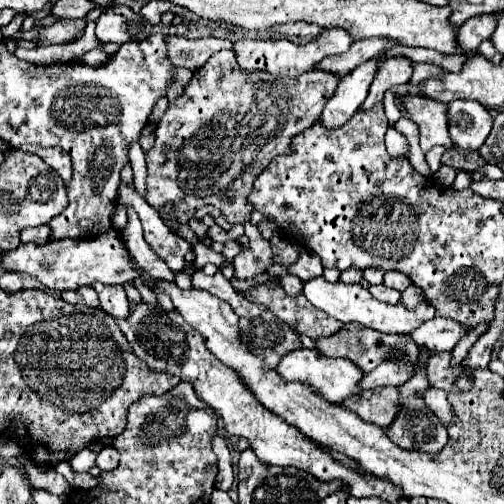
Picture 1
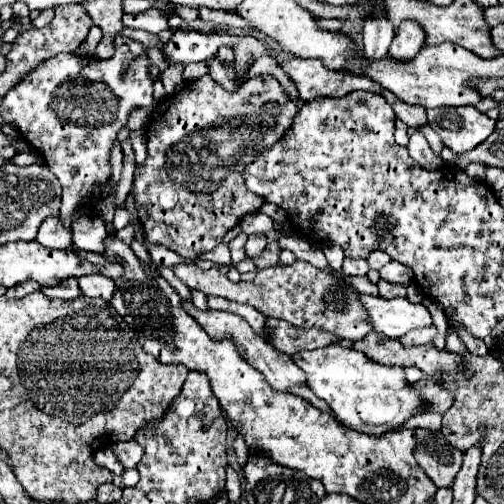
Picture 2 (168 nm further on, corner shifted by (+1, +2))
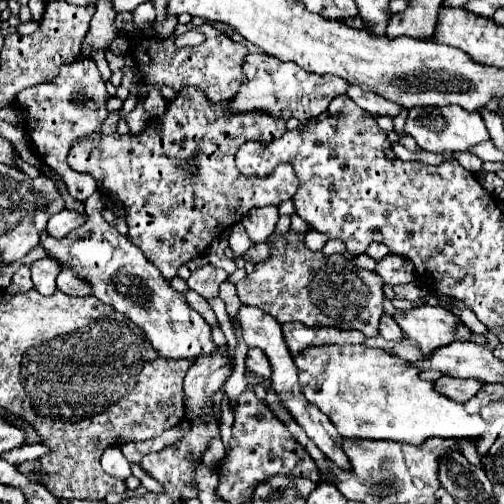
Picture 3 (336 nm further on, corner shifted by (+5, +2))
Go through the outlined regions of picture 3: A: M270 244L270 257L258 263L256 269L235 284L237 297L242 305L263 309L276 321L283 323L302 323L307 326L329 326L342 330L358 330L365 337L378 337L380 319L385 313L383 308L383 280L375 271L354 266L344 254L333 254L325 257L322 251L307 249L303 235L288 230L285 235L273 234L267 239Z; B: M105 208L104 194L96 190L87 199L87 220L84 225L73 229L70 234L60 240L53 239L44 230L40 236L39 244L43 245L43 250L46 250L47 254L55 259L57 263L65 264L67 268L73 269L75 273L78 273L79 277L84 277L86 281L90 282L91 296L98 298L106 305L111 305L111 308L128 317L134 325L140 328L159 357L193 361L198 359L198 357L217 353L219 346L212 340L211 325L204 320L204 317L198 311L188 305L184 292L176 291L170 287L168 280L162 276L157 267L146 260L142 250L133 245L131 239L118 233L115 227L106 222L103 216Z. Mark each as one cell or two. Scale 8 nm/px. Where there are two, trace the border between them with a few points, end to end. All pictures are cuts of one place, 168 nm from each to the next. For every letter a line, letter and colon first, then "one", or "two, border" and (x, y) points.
A: one
B: one

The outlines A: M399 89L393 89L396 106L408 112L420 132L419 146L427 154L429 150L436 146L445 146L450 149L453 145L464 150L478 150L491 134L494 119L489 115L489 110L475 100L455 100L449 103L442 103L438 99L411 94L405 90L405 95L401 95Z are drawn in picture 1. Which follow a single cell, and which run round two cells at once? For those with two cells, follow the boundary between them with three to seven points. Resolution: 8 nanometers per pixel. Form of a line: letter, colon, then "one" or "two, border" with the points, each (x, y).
A: two, border (448, 103), (448, 127), (453, 144)

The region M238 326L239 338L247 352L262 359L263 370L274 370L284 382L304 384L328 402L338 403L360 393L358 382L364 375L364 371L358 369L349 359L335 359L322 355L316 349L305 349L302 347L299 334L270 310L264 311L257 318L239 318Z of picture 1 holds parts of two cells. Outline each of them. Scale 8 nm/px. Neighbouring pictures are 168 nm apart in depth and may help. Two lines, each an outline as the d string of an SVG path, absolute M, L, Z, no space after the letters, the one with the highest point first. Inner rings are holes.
M270 310L257 318L239 318L238 326L239 338L247 352L262 359L265 371L274 370L286 353L302 347L299 334Z
M295 349L289 351L276 364L274 371L284 382L298 382L308 386L315 394L326 399L328 402L341 402L341 400L360 393L359 380L364 375L364 371L358 369L349 359L332 358L322 355L316 349Z

